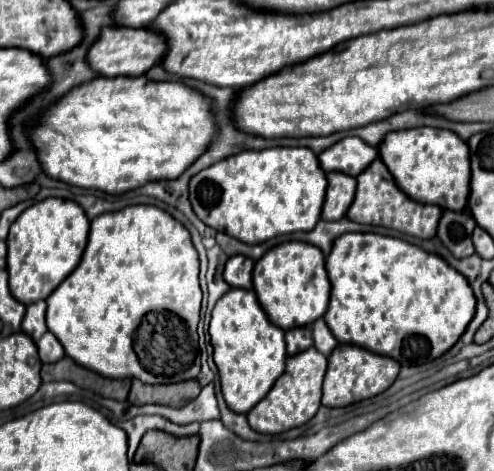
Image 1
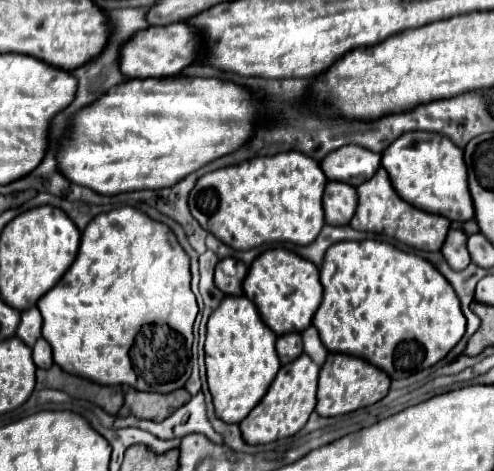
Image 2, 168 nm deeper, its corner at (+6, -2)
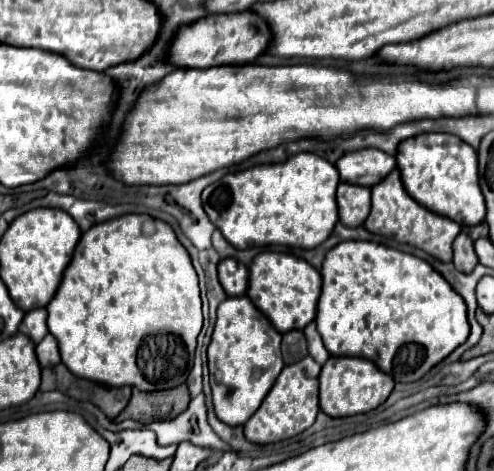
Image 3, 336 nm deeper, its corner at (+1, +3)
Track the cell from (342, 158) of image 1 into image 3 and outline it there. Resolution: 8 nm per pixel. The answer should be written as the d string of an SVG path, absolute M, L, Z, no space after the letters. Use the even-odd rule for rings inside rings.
M377 148L347 152L335 162L341 180L359 186L373 186L375 182L381 182L381 178L385 178L395 166L395 156L383 154L383 150Z

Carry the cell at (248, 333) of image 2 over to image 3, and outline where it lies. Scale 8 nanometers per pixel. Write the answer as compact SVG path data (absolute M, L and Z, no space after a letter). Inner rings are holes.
M231 296L217 308L217 322L207 360L217 418L229 426L243 426L269 394L283 368L281 334L247 296Z

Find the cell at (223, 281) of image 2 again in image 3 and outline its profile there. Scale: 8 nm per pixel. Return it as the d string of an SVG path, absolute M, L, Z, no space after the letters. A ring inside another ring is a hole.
M235 258L219 262L219 282L227 296L243 296L247 292L247 266Z

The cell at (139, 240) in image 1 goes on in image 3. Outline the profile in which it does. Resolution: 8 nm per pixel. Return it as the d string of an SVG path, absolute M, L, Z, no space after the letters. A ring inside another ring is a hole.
M125 214L101 224L91 226L91 230L87 230L73 254L71 264L67 266L61 286L55 292L53 300L47 304L47 326L49 332L57 338L59 342L59 350L61 350L61 358L63 364L79 378L87 378L99 384L107 384L107 386L137 386L143 392L153 392L153 390L167 390L167 388L175 388L179 384L183 384L193 368L193 360L195 360L195 346L197 346L197 336L201 332L203 326L203 316L201 316L201 298L199 298L199 282L197 282L197 274L193 270L191 258L187 254L187 250L183 248L183 244L177 240L173 228L157 218L151 218L147 214Z

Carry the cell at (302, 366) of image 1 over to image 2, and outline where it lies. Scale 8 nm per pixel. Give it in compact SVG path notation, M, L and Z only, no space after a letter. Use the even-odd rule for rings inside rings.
M300 355L298 359L294 359L294 363L282 365L276 379L272 381L268 393L250 411L250 415L240 423L244 441L250 445L262 445L262 443L272 443L276 439L296 435L306 425L310 413L316 407L318 371L320 371L320 367L308 355Z

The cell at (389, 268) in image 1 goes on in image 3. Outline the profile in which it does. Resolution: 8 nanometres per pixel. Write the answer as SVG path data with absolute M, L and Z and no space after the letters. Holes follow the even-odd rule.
M347 240L325 254L321 276L323 290L315 324L319 326L319 334L323 334L329 354L367 358L385 374L393 376L395 382L415 382L423 378L469 336L467 306L463 298L451 290L449 282L441 278L439 272L413 254L405 254L375 242Z

